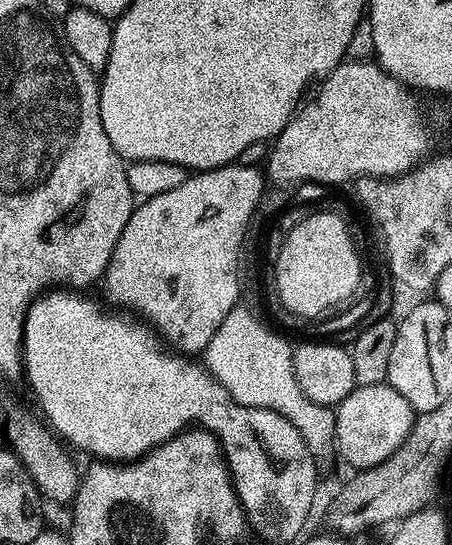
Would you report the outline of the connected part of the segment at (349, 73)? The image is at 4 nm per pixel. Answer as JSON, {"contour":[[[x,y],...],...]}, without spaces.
{"contour":[[[346,59],[332,68],[316,88],[317,93],[313,97],[310,95],[298,107],[285,129],[272,141],[267,176],[274,185],[294,186],[304,180],[314,180],[317,184],[345,184],[348,180],[357,182],[362,178],[392,178],[410,172],[430,159],[434,151],[433,132],[429,129],[425,108],[417,97],[420,95],[387,74],[380,64],[373,60]]]}

